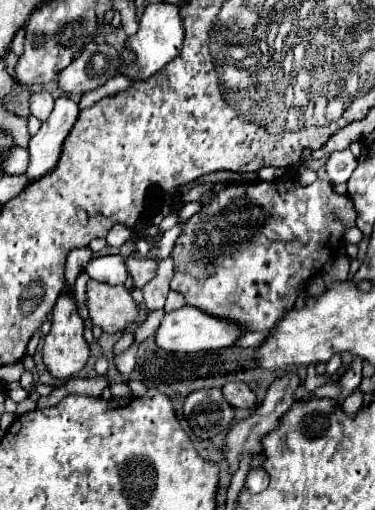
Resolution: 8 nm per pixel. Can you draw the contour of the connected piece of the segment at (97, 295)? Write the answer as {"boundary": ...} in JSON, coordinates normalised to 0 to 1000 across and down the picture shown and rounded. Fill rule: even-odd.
{"boundary":[[[235,551],[235,614],[251,637],[277,653],[309,653],[363,633],[373,598],[352,586],[352,575],[331,559],[288,559],[267,551]]]}

